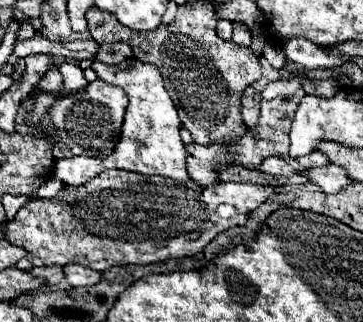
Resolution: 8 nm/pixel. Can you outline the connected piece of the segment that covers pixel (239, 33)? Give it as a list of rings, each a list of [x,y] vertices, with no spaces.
[[[235,22],[233,26],[233,42],[239,44],[239,46],[251,46],[251,32],[245,24],[241,22]]]

